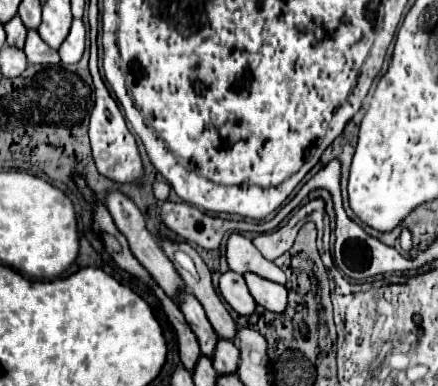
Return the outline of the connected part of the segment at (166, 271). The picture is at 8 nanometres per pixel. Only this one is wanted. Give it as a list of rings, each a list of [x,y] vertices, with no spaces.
[[[107,191],[107,209],[109,209],[109,213],[111,213],[111,217],[113,217],[117,229],[127,237],[129,247],[131,247],[135,259],[149,271],[149,275],[157,281],[157,285],[159,285],[171,299],[175,299],[177,289],[179,289],[179,287],[185,287],[185,283],[183,283],[181,277],[177,275],[173,263],[171,263],[171,261],[167,259],[167,255],[161,251],[159,243],[157,243],[157,241],[153,239],[153,235],[147,231],[145,219],[143,219],[141,211],[137,209],[137,205],[135,205],[127,195],[123,195],[121,191]]]

